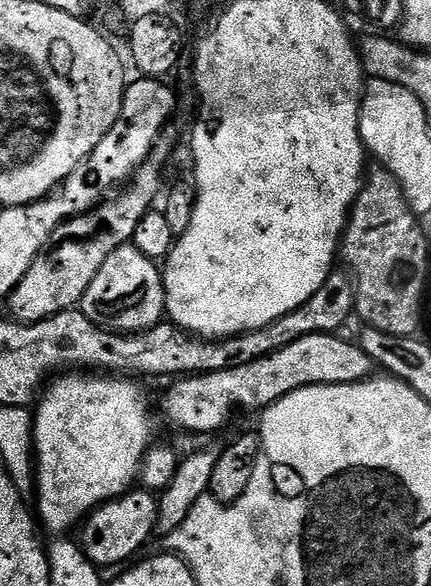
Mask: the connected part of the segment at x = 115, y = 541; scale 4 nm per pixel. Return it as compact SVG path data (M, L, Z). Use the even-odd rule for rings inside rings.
M129 490L100 505L83 521L79 529L78 543L84 551L84 557L100 570L112 568L115 564L127 565L133 559L131 556L156 532L156 502L157 497L147 490Z

